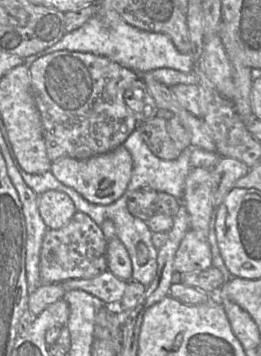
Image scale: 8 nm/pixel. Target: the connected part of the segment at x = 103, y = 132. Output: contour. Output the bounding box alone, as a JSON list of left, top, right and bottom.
[29,50,139,162]

